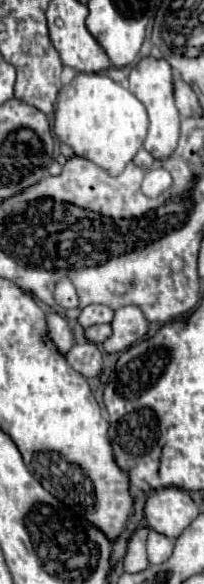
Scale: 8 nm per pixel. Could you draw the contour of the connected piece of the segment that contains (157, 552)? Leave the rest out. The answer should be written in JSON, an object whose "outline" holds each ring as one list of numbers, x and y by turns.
{"outline":[[150,530,146,548,148,548,148,562,150,564,162,564,162,562,166,562,170,558,172,548,174,548,174,540]]}

